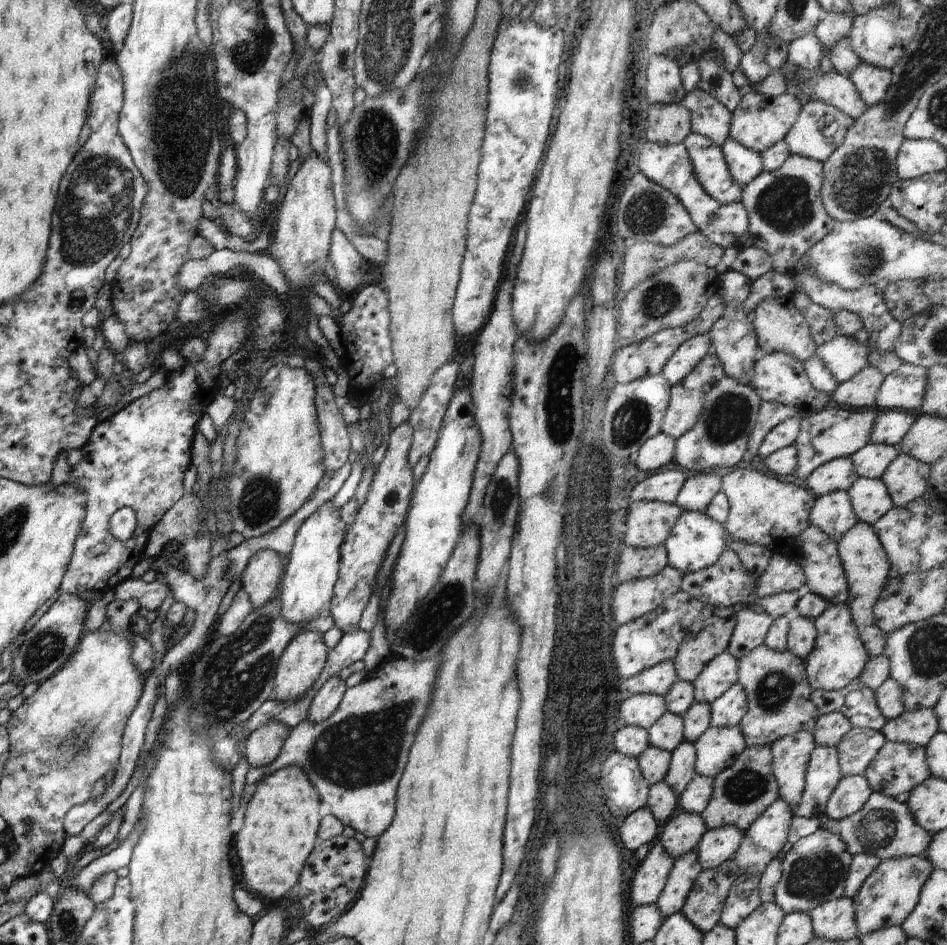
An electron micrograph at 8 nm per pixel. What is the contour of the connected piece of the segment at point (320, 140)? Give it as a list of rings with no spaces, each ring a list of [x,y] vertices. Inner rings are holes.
[[[320,78],[318,82],[318,92],[314,92],[314,105],[309,108],[309,116],[311,119],[310,142],[313,150],[324,160],[328,162],[328,144],[326,144],[326,130],[329,126],[326,124],[328,112],[332,109],[332,93],[328,90],[324,79]]]

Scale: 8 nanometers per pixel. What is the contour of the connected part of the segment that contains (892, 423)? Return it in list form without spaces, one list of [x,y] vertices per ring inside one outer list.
[[[896,409],[879,411],[868,444],[898,445],[904,438],[904,434],[910,432],[918,414]]]

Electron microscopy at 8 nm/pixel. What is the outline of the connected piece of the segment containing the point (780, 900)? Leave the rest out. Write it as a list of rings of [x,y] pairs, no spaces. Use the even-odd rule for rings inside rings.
[[[820,827],[812,834],[789,845],[782,861],[783,874],[776,885],[775,903],[785,912],[809,913],[819,904],[844,897],[846,877],[853,854],[838,834],[830,834]]]

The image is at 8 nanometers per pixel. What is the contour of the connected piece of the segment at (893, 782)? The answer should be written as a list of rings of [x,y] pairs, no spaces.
[[[888,742],[876,753],[869,771],[863,773],[873,792],[896,798],[898,794],[908,794],[912,788],[922,784],[931,774],[926,764],[923,746],[903,742]]]

